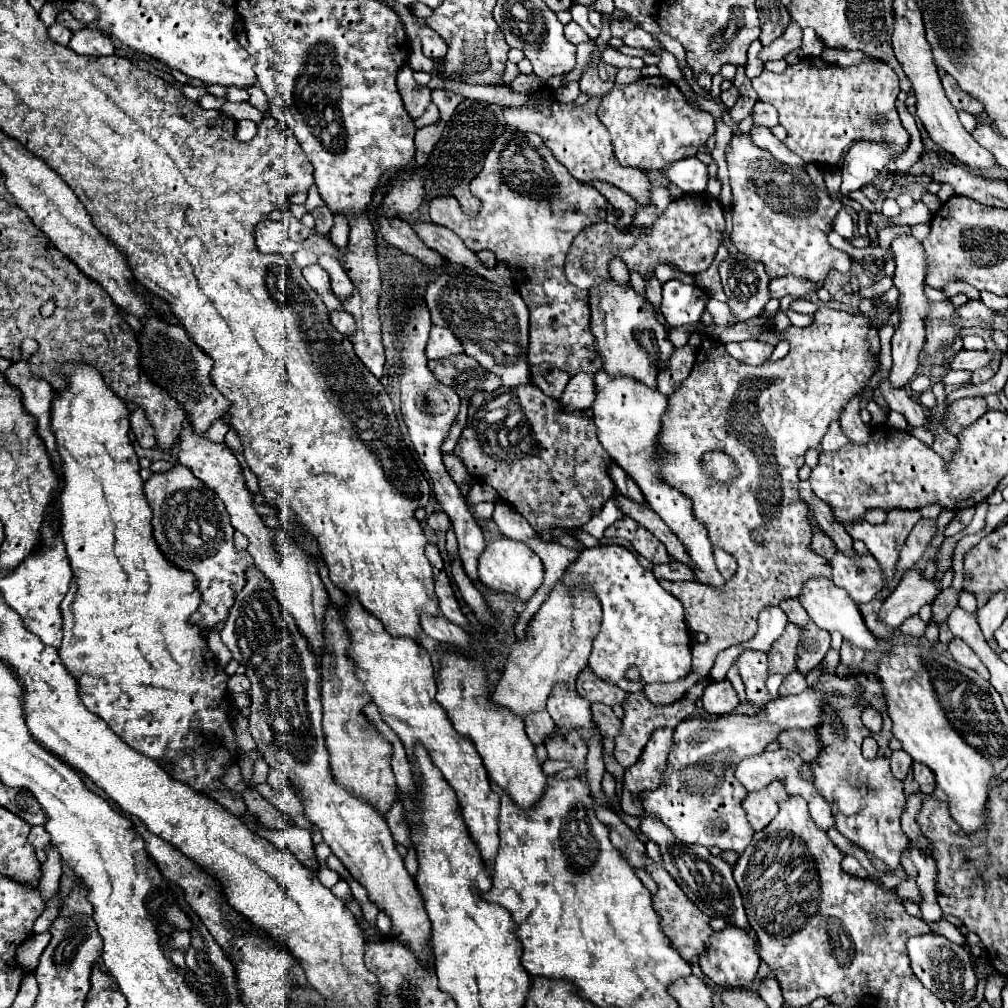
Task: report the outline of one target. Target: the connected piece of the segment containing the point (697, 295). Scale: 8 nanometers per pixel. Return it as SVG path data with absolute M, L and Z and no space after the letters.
M678 278L668 280L662 284L662 316L666 318L666 324L670 328L684 326L698 322L710 296L706 290L694 286L694 284L684 284Z

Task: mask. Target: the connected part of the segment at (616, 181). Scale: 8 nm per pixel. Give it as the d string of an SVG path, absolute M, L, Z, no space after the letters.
M590 98L582 108L576 108L574 104L552 104L552 116L542 116L536 108L508 108L504 112L506 124L520 130L520 132L534 132L538 134L544 144L554 152L558 162L562 162L568 172L580 180L580 182L592 182L602 180L608 184L614 184L616 188L622 188L628 196L634 196L638 204L652 204L650 202L650 180L648 176L638 168L624 168L614 160L610 134L602 126L602 122L596 116L596 108L600 104L600 98Z

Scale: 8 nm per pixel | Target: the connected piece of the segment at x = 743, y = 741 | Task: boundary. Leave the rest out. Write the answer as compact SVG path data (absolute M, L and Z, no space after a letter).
M808 688L802 694L778 698L774 704L766 704L766 708L754 716L734 712L726 716L682 720L674 728L672 750L666 760L666 772L662 772L662 784L656 790L646 790L640 794L646 814L660 820L684 844L698 844L706 848L716 846L720 850L732 850L740 856L750 844L754 830L742 810L742 800L748 792L734 778L738 760L762 754L764 748L784 730L810 730L818 726L828 698L830 696L824 692L812 692Z

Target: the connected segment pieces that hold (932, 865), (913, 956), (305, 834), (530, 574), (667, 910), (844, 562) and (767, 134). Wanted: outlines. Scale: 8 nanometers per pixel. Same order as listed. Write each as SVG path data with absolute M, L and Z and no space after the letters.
M910 844L910 848L906 848L906 852L902 854L902 866L906 874L916 878L916 884L922 892L922 904L920 904L922 916L930 922L940 920L944 912L940 910L936 902L936 862L934 858L926 856L926 852Z
M924 934L924 936L914 936L908 940L908 954L910 954L910 962L912 962L912 970L916 974L916 978L930 990L934 992L940 1000L958 1000L960 996L964 996L968 990L974 990L974 986L978 984L978 978L974 974L974 970L970 968L970 954L964 946L952 944L950 940L946 940L944 936L938 934Z
M254 824L250 826L250 829L270 840L274 846L289 849L299 862L308 869L316 870L319 867L310 831L295 825L286 825L282 830L270 830Z
M498 538L498 540L490 542L486 546L486 550L482 552L480 564L478 564L478 578L490 590L516 594L516 596L520 596L518 600L528 602L544 582L544 566L542 566L542 560L524 542L510 540L510 538Z
M650 864L646 872L650 872L658 884L658 894L654 896L654 910L660 916L660 926L664 934L670 938L670 944L684 956L684 960L690 962L694 956L700 956L706 950L706 940L712 934L712 928L708 924L710 916L702 914L690 900L686 900L686 894L680 890L680 886L672 880L672 876L664 868Z
M838 550L830 560L830 566L834 584L844 588L856 604L870 602L884 588L882 568L872 554L848 558Z
M752 124L752 128L750 128L748 134L750 134L752 142L754 142L758 148L768 150L776 160L780 160L780 162L784 162L784 164L790 164L790 166L800 166L800 168L806 166L804 160L802 160L800 156L796 156L792 150L788 150L786 144L780 142L766 126Z

